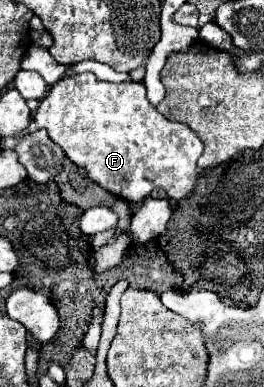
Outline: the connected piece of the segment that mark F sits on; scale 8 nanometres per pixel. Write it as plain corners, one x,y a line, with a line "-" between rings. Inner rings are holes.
93,73
65,77
51,87
33,121
39,129
49,133
77,167
87,171
91,181
129,203
141,203
155,191
161,191
167,199
181,201
189,197
197,185
197,159
203,153
203,141
187,125
165,119
145,97
145,87
141,83
109,83
97,79

